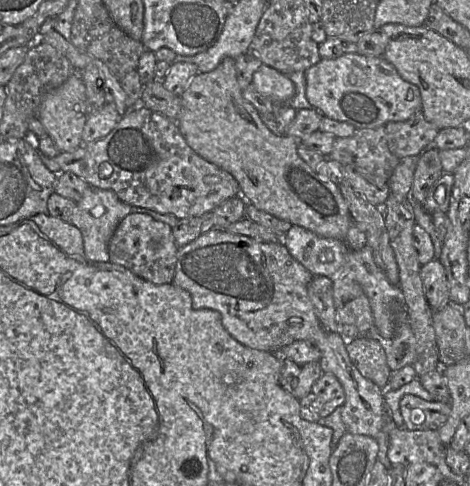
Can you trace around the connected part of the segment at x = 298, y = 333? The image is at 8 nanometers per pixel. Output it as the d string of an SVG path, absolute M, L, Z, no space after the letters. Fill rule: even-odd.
M212 229L205 234L201 234L195 240L177 250L175 273L172 283L186 290L191 295L192 307L194 309L211 309L219 312L224 328L236 341L244 346L256 350L274 353L282 347L299 340L307 341L313 344L320 338L320 333L322 334L322 331L325 330L317 317L314 306L308 295L307 287L313 277L314 276L306 268L291 257L282 241L264 242L262 240L231 234L227 231Z

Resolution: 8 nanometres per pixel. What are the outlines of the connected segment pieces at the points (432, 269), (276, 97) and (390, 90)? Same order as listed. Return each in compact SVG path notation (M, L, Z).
M433 259L420 267L424 294L432 311L439 310L449 303L448 282L444 267Z
M262 64L254 73L252 86L278 105L288 103L295 95L293 82L281 72Z
M344 54L335 59L321 58L304 72L306 98L324 117L346 122L356 129L376 128L388 122L406 121L422 110L419 88L405 81L383 56Z

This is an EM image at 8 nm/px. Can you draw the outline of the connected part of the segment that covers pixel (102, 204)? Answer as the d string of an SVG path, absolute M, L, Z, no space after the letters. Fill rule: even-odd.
M88 187L69 219L69 223L78 228L83 237L85 257L91 262L108 262L108 243L118 224L131 212L131 205L119 200L111 190Z

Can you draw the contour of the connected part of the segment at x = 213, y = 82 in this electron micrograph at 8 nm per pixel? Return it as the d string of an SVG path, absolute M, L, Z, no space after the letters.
M226 57L214 70L196 74L180 99L181 110L176 124L187 144L201 158L230 173L239 184L240 197L247 203L318 236L341 241L345 239L354 221L339 186L312 170L298 156L298 139L291 136L276 136L264 125L260 114L242 96L234 58Z

